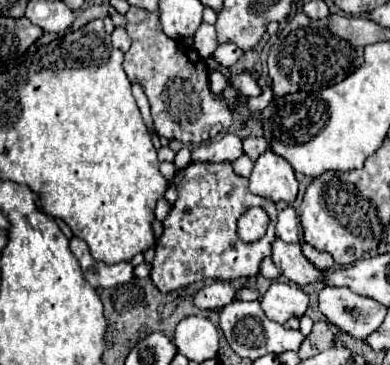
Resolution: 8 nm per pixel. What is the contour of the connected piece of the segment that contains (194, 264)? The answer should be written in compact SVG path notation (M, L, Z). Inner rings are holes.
M192 162L176 172L174 184L178 186L178 200L164 220L164 232L156 242L154 286L160 292L172 292L204 278L234 280L256 276L262 258L272 254L272 242L276 240L278 212L274 202L252 194L248 190L248 178L234 174L230 162ZM250 206L264 208L270 224L258 242L246 244L238 242L236 222Z

